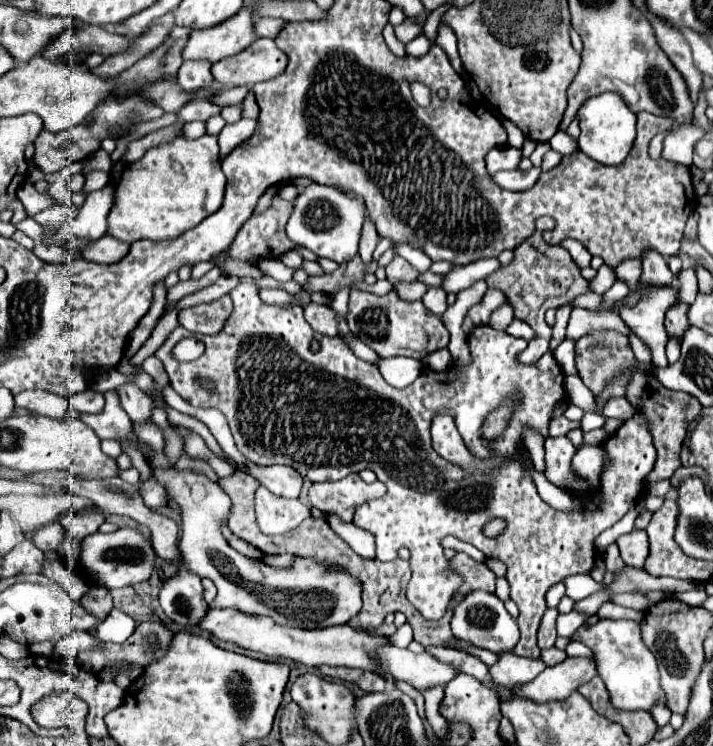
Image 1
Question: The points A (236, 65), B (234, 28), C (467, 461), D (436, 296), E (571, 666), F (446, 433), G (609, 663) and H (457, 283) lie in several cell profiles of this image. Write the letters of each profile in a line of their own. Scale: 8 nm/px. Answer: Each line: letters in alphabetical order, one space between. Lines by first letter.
A
B
C F
D
E
G
H

